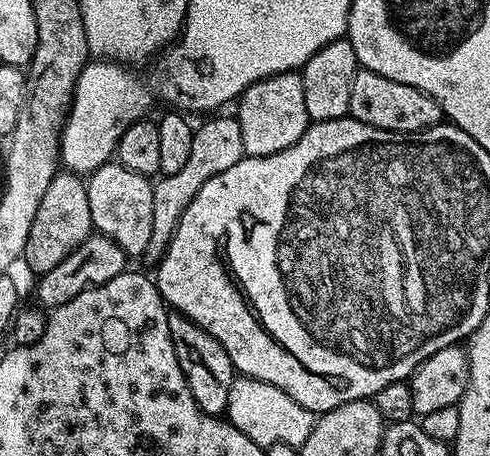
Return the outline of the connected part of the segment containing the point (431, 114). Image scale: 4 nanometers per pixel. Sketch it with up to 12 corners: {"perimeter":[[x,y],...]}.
{"perimeter":[[358,68],[348,116],[392,133],[442,124],[439,103]]}

